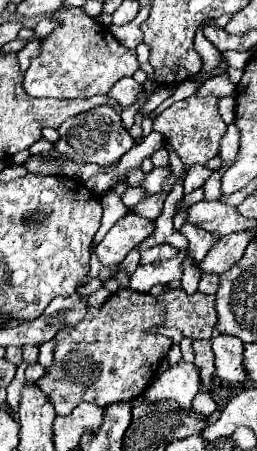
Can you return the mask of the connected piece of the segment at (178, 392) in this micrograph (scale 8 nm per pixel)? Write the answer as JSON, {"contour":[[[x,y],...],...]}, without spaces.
{"contour":[[[180,361],[166,369],[162,375],[158,375],[150,389],[144,393],[148,401],[162,401],[162,399],[174,399],[178,405],[184,405],[186,413],[194,413],[192,399],[198,393],[200,387],[200,375],[198,367],[194,363]]]}

